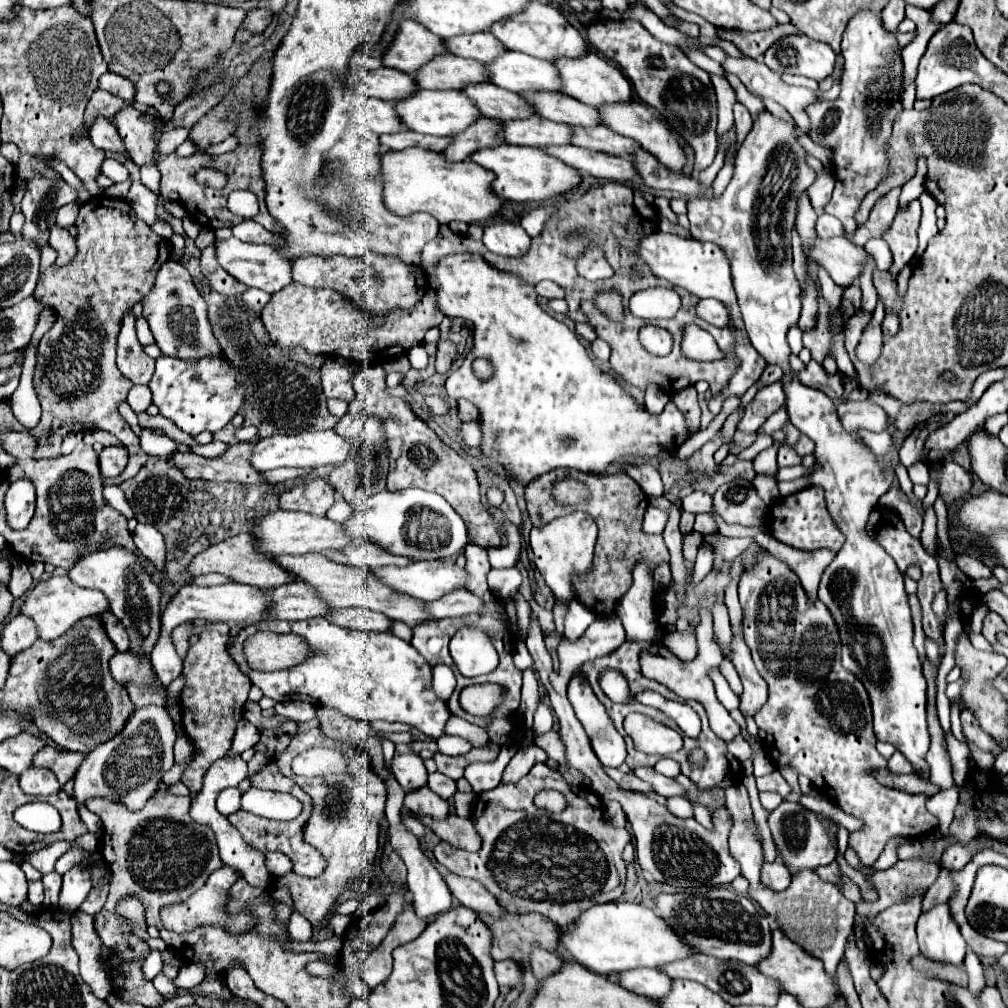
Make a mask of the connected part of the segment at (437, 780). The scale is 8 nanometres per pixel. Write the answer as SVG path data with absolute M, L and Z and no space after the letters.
M432 773L428 777L428 785L434 793L438 793L442 799L450 799L456 793L456 781L452 781L450 777L442 775L442 773Z

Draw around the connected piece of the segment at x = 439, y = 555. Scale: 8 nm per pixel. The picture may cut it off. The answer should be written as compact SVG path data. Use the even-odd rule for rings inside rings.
M424 489L380 491L368 497L360 511L346 521L346 533L350 537L370 537L390 553L422 559L448 559L456 557L468 543L468 533L462 517L444 501L438 493Z

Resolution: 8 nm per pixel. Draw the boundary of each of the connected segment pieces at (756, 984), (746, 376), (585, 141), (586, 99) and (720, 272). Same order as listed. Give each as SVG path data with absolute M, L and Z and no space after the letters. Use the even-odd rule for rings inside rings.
M696 953L694 957L688 957L686 961L674 961L670 965L664 965L662 971L666 975L674 977L674 979L698 981L698 983L706 985L708 989L712 989L714 993L718 993L730 1005L766 1005L766 1007L774 1007L778 1003L778 997L784 993L784 989L780 987L778 981L774 981L772 977L762 975L752 965L746 965L746 963L740 963L740 961L724 961L724 959L716 959L716 957L702 955L702 953Z
M732 327L732 329L734 329L734 337L736 337L736 357L740 359L740 369L732 377L730 385L720 395L716 395L710 401L710 411L714 415L720 413L722 403L724 403L724 399L728 395L742 395L742 393L746 393L748 387L752 387L758 381L758 377L762 375L762 371L766 367L766 363L762 361L762 357L758 357L756 349L746 343L746 339L742 337L742 333L736 327Z
M598 125L594 129L578 129L578 127L572 129L574 129L574 145L590 151L602 151L616 157L630 157L640 149L640 145L634 139L618 135L604 125Z
M590 53L590 57L582 57L582 61L556 61L556 65L562 75L562 91L586 105L602 107L612 103L634 101L634 91L630 81L622 75L622 71L614 63L602 59L596 53Z
M658 231L658 233L652 233L650 237L642 239L638 255L650 265L650 269L652 269L652 273L656 277L664 277L672 285L686 289L692 295L700 297L700 299L714 297L714 299L722 301L727 307L730 307L732 323L747 336L736 293L734 293L734 287L732 287L730 259L728 259L726 251L720 245L704 243L704 241L692 239L692 237L682 239L678 235Z

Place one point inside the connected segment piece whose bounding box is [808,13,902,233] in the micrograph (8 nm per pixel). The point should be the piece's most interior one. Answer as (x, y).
(855, 125)

